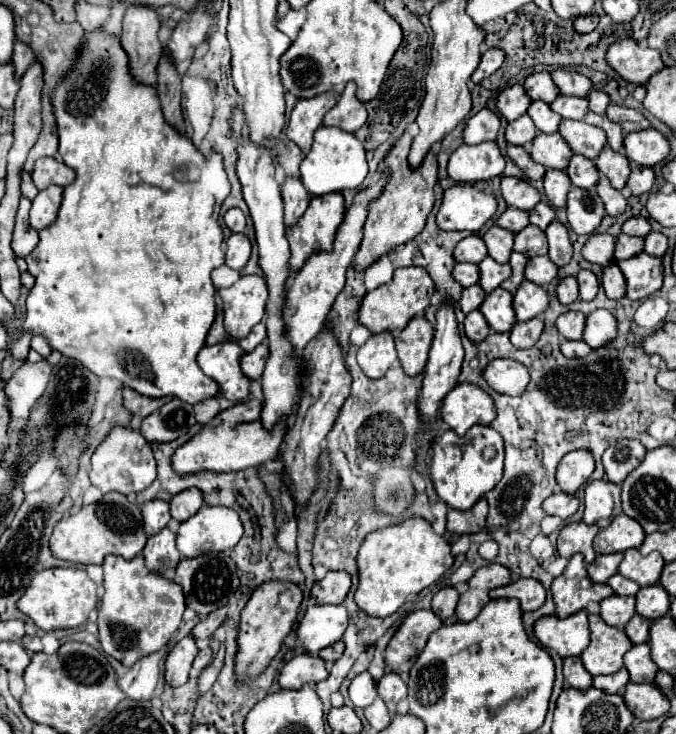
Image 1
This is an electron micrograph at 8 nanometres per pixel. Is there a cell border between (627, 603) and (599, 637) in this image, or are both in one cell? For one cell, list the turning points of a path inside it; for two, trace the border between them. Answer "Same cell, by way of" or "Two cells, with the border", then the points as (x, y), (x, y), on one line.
Two cells, with the border (597, 612), (600, 614), (600, 617), (604, 618), (604, 621), (608, 625), (619, 627), (620, 629), (624, 630)

